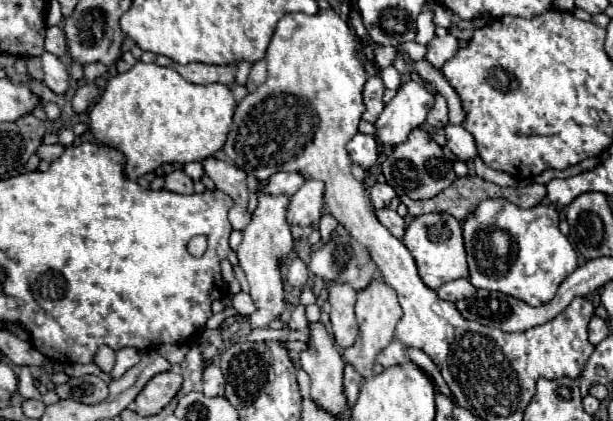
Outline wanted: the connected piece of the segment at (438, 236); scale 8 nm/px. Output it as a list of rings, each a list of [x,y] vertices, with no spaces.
[[[425,213],[415,217],[403,237],[405,247],[413,255],[423,283],[431,289],[439,289],[443,283],[467,277],[465,247],[461,237],[461,223],[447,213]]]

